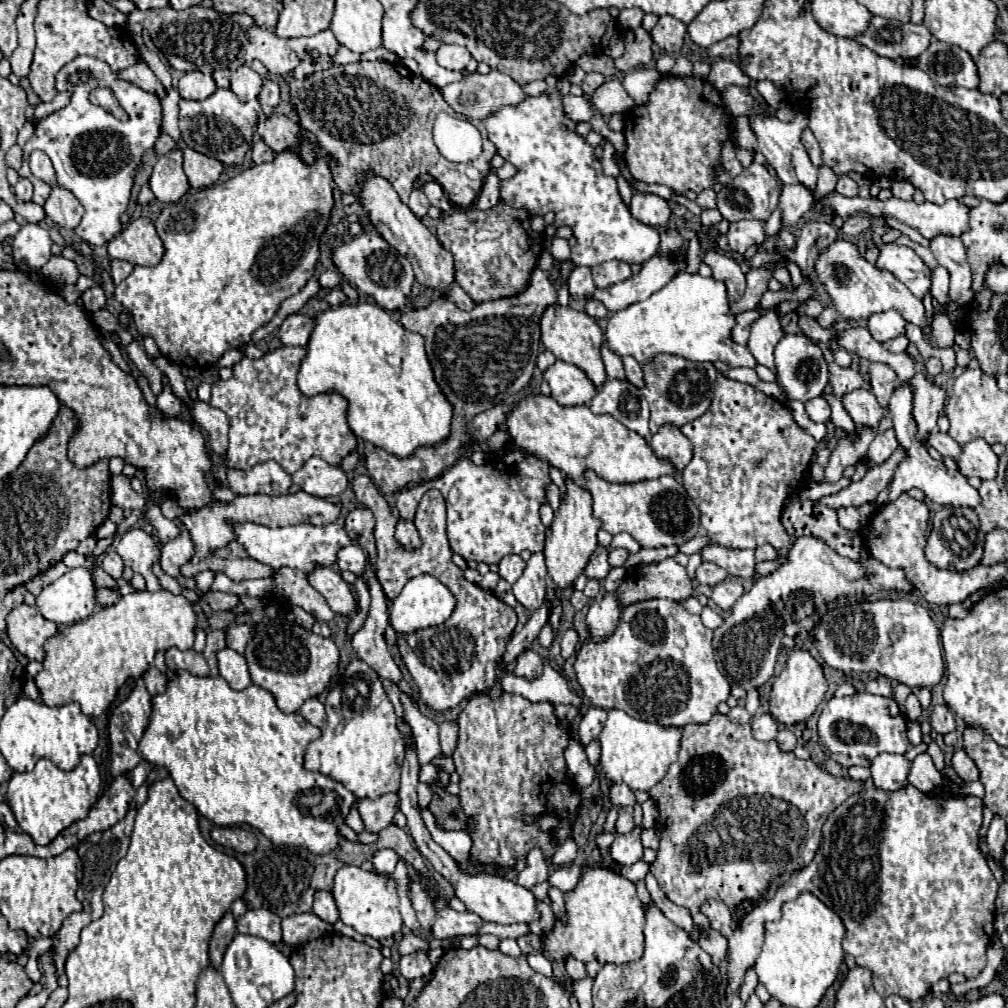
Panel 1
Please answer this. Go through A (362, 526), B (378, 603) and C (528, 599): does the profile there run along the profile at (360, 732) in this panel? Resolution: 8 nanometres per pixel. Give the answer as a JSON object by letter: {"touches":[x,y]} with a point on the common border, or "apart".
{"A":"apart","B":{"touches":[369,666]},"C":"apart"}

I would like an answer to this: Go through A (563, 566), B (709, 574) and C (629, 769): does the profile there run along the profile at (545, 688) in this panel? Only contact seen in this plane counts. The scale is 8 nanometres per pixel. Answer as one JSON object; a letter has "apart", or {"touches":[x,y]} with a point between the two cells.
{"A":"apart","B":"apart","C":"apart"}

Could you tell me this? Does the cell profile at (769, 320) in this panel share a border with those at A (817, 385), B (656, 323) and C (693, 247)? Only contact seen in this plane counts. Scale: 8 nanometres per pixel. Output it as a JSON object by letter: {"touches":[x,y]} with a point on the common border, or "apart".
{"A":{"touches":[773,353]},"B":{"touches":[752,354]},"C":"apart"}

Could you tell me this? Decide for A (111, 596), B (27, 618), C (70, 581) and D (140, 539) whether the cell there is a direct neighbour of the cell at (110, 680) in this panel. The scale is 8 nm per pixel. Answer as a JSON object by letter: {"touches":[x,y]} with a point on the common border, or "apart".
{"A":{"touches":[109,605]},"B":{"touches":[43,645]},"C":{"touches":[83,619]},"D":{"touches":[153,591]}}

